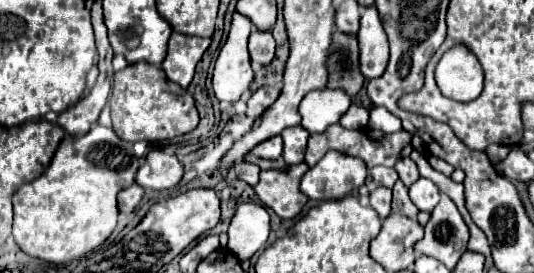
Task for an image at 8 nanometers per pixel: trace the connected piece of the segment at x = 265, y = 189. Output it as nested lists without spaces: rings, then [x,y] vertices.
[[[262,171],[260,181],[254,187],[258,199],[282,219],[294,219],[296,215],[300,215],[308,197],[298,189],[300,183],[296,181],[296,177],[264,177],[264,175],[266,173]]]

